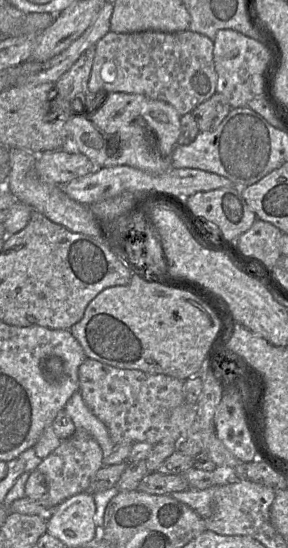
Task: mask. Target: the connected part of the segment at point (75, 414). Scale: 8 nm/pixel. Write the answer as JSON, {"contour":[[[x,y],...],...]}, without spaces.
{"contour":[[[80,391],[70,397],[64,410],[72,419],[75,430],[84,431],[97,441],[104,457],[112,452],[115,444],[109,436],[108,429],[84,403]]]}

